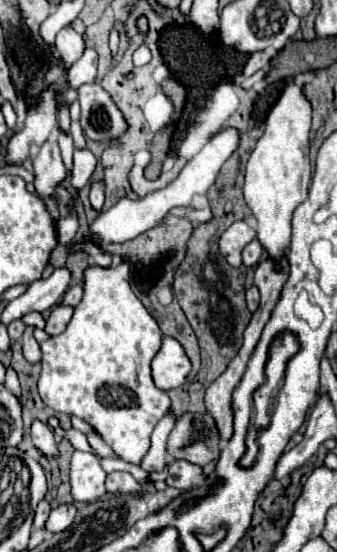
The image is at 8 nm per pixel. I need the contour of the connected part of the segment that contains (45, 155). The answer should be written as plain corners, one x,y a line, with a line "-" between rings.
46,141
42,147
40,147
40,153
36,155
34,159
34,185
36,185
36,191
42,195
50,215
58,221
58,209
56,209
56,203
52,199
48,199
50,195
54,195
54,187
66,177
66,167
62,163
62,157
60,157
60,149
58,149
58,143
52,143
52,141

